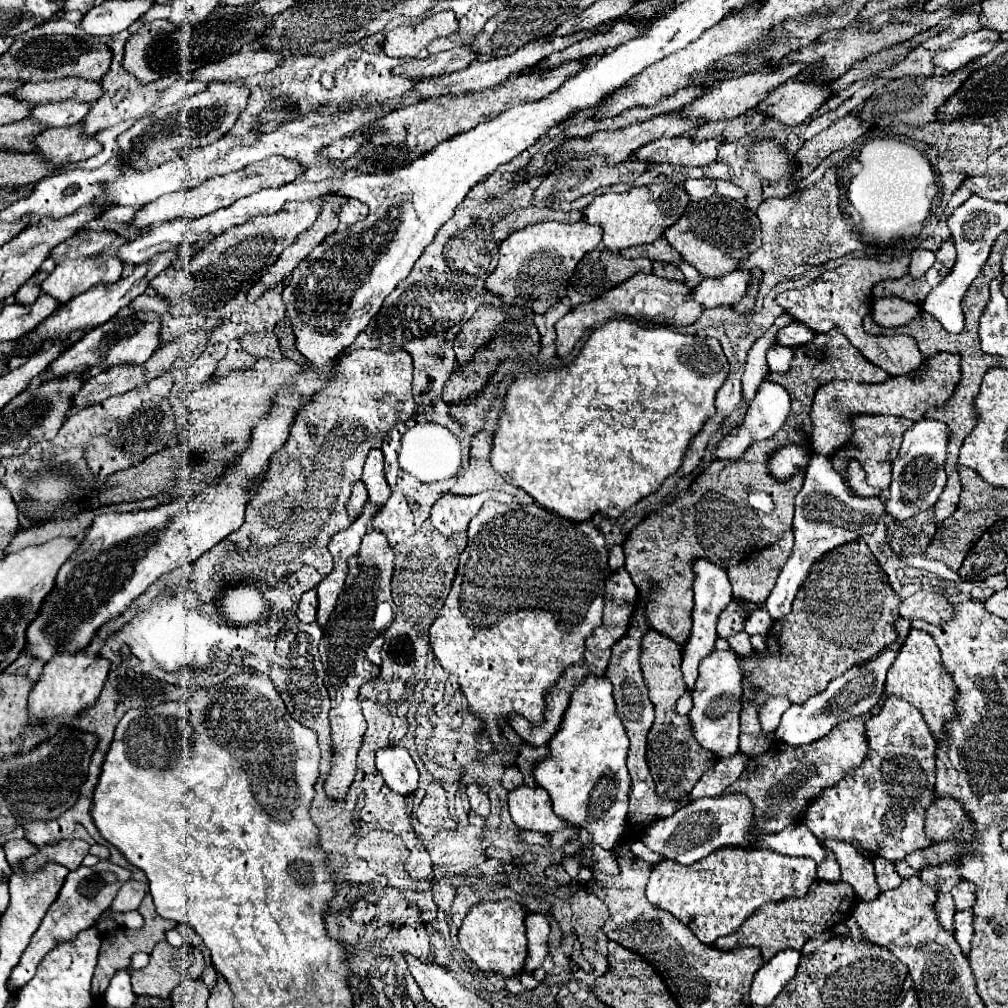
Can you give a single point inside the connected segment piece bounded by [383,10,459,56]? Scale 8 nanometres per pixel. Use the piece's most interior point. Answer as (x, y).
(406, 40)

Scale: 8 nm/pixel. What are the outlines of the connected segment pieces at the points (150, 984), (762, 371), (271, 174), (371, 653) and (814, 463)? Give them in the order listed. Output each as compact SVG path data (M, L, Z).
M159 942L151 952L149 966L133 972L131 984L135 994L155 994L169 998L181 982L199 978L201 972L203 956L195 946L185 944L175 948L167 942Z
M781 314L775 324L761 336L755 340L755 344L751 346L749 354L747 354L747 370L743 374L743 398L749 402L755 398L759 386L765 382L767 374L769 374L769 366L767 366L767 360L765 360L765 352L769 348L773 348L777 344L775 336L781 328L785 328L787 324L791 322L797 322L791 314Z
M273 156L261 162L253 162L249 166L245 166L243 170L235 170L223 176L215 176L211 180L207 180L205 184L197 186L197 188L189 188L189 190L181 190L181 192L173 192L173 194L165 194L159 200L143 206L141 210L135 212L133 220L127 222L127 228L145 228L151 224L159 224L159 222L167 222L167 220L175 220L175 218L201 218L209 212L215 212L219 208L225 208L229 204L233 204L235 200L255 194L261 188L277 188L283 186L291 180L295 180L299 174L303 172L303 168L295 162L289 162L287 158L281 156Z
M377 636L377 640L373 644L369 644L369 648L367 648L367 656L369 656L369 660L373 664L381 664L381 654L379 652L381 652L383 642L385 642L385 638L383 636Z
M813 454L809 460L809 468L805 474L803 488L795 496L795 518L793 518L793 534L795 534L795 546L793 554L783 566L777 584L771 592L771 596L765 602L765 610L773 620L783 620L793 606L793 600L803 586L803 582L811 574L811 566L821 560L831 550L863 538L875 530L877 520L885 514L885 498L883 496L857 496L851 492L849 484L843 480L843 476L835 470L831 456Z

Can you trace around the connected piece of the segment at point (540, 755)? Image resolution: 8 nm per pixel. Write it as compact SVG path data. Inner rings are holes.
M523 744L519 750L517 750L517 768L521 770L523 778L525 778L525 784L527 786L539 786L535 782L535 766L549 756L549 748L531 748L529 744Z

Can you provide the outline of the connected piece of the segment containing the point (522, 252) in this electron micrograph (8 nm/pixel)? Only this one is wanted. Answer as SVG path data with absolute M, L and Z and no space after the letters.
M585 222L531 224L507 236L499 246L499 264L485 280L485 290L503 300L503 306L527 308L533 314L545 314L553 304L567 296L567 284L579 260L597 248L601 228Z

